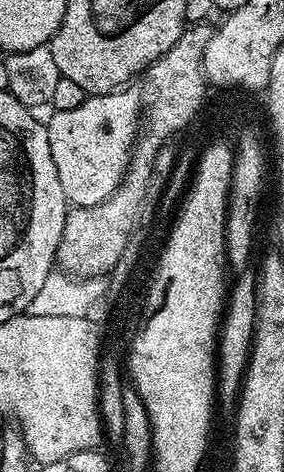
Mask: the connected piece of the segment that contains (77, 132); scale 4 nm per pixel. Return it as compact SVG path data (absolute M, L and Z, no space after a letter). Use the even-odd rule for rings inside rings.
M120 87L109 93L88 95L81 107L50 114L51 121L46 122L49 151L53 151L61 191L65 191L72 206L84 209L109 199L126 175L145 104L144 94L131 88Z

